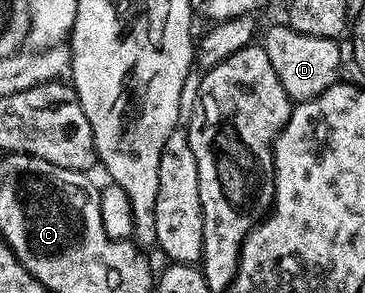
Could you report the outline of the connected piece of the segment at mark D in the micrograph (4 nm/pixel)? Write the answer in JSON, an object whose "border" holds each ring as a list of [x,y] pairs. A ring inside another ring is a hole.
{"border":[[[282,24],[282,26],[272,27],[267,32],[266,39],[261,39],[260,45],[268,52],[268,61],[271,62],[276,76],[280,76],[280,84],[284,84],[284,92],[295,103],[312,100],[339,81],[338,69],[342,66],[342,50],[335,39],[324,36],[306,36],[304,32],[293,30],[289,24]]]}

